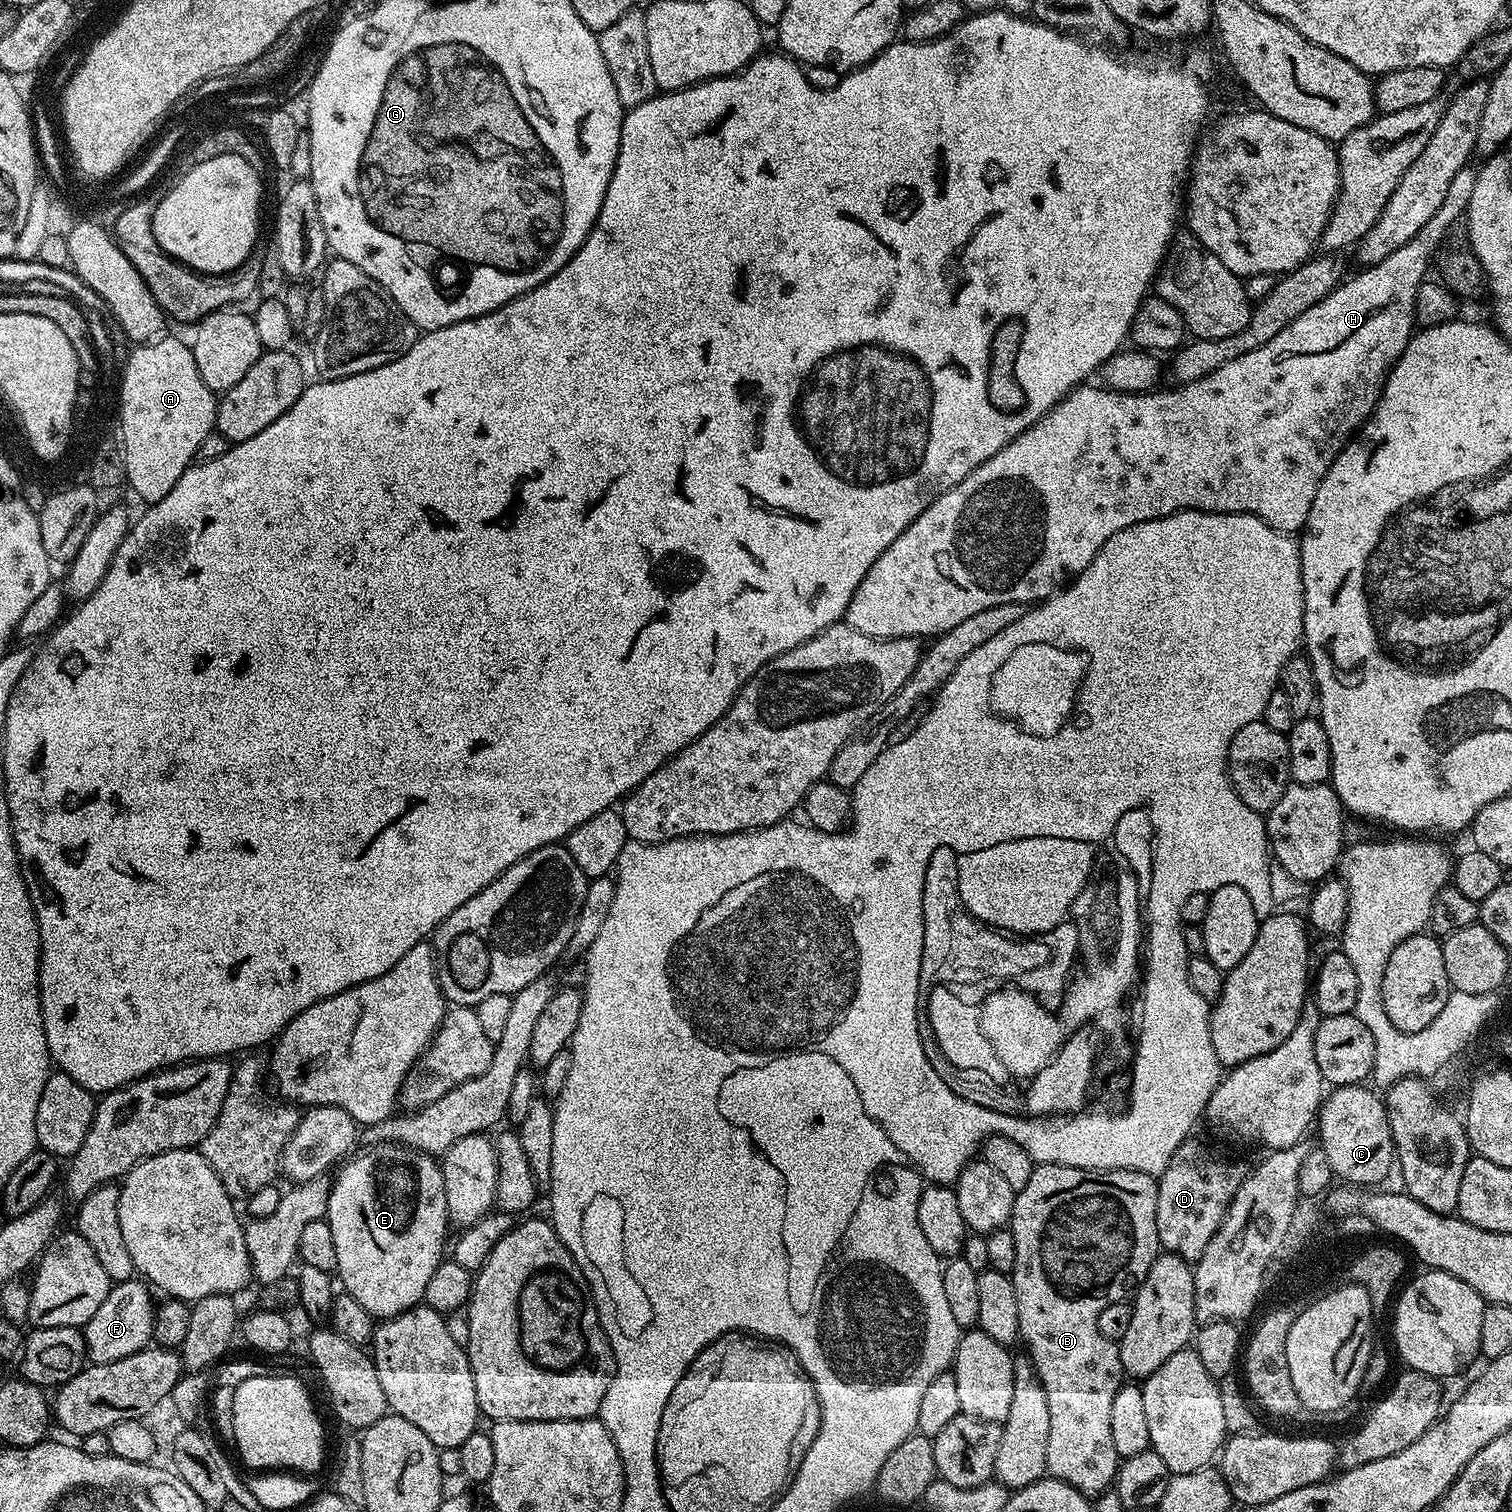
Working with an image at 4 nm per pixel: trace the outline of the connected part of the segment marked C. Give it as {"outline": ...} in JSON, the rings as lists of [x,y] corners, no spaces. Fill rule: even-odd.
{"outline":[[[1342,1084],[1333,1087],[1323,1097],[1318,1113],[1320,1124],[1319,1147],[1330,1158],[1330,1166],[1341,1181],[1352,1186],[1376,1186],[1394,1168],[1392,1127],[1388,1121],[1385,1101],[1375,1096],[1371,1087],[1358,1084]]]}

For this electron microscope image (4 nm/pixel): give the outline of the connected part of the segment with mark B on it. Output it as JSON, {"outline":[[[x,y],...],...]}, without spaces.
{"outline":[[[1037,1164],[1033,1167],[1030,1174],[1030,1182],[1026,1182],[1026,1186],[1022,1186],[1022,1190],[1016,1193],[1016,1201],[1014,1202],[1014,1210],[1012,1211],[1012,1219],[1010,1227],[1014,1234],[1014,1246],[1017,1251],[1017,1256],[1014,1257],[1014,1270],[1010,1273],[1012,1277],[1012,1285],[1014,1286],[1014,1294],[1018,1298],[1018,1322],[1020,1323],[1019,1339],[1024,1340],[1024,1344],[1029,1348],[1030,1359],[1037,1376],[1040,1378],[1040,1385],[1042,1390],[1046,1390],[1046,1402],[1050,1405],[1050,1442],[1046,1445],[1046,1466],[1048,1467],[1047,1475],[1053,1480],[1061,1480],[1070,1486],[1074,1486],[1084,1496],[1089,1498],[1096,1498],[1101,1493],[1109,1491],[1113,1487],[1116,1470],[1121,1463],[1122,1457],[1114,1450],[1114,1438],[1110,1438],[1110,1409],[1114,1403],[1114,1394],[1118,1394],[1120,1385],[1125,1383],[1126,1377],[1124,1375],[1124,1367],[1120,1361],[1120,1346],[1117,1341],[1110,1338],[1102,1338],[1102,1334],[1098,1330],[1098,1314],[1102,1314],[1102,1310],[1106,1310],[1106,1306],[1110,1306],[1119,1300],[1128,1300],[1129,1297],[1135,1293],[1136,1289],[1140,1287],[1140,1283],[1146,1278],[1146,1274],[1150,1270],[1150,1266],[1156,1260],[1157,1256],[1161,1255],[1162,1249],[1160,1247],[1160,1239],[1158,1238],[1158,1226],[1156,1225],[1156,1211],[1158,1210],[1158,1190],[1156,1185],[1158,1183],[1157,1177],[1150,1174],[1142,1174],[1134,1170],[1106,1170],[1105,1172],[1091,1172],[1085,1168],[1074,1168],[1070,1164]]]}

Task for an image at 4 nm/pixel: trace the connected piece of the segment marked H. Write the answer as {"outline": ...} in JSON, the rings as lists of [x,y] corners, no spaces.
{"outline":[[[1469,166],[1460,168],[1458,174],[1450,181],[1450,190],[1446,190],[1446,199],[1442,206],[1434,213],[1434,218],[1406,242],[1399,250],[1394,250],[1390,258],[1382,258],[1382,262],[1369,264],[1357,276],[1349,275],[1329,296],[1322,298],[1306,314],[1294,318],[1282,334],[1274,334],[1266,346],[1258,346],[1258,350],[1250,350],[1250,354],[1242,354],[1242,358],[1234,358],[1234,362],[1226,362],[1226,366],[1218,366],[1210,374],[1198,378],[1189,384],[1181,384],[1173,387],[1173,392],[1160,392],[1153,390],[1143,394],[1135,392],[1114,392],[1107,386],[1100,388],[1088,388],[1081,386],[1072,389],[1063,400],[1059,400],[1046,415],[1034,426],[1030,426],[1018,438],[1011,440],[994,458],[982,462],[958,486],[938,497],[898,538],[894,538],[892,545],[886,549],[866,570],[866,578],[858,582],[858,590],[854,590],[854,598],[850,598],[850,606],[846,606],[843,623],[848,624],[854,630],[862,634],[870,634],[872,638],[935,638],[943,632],[954,630],[966,618],[986,610],[989,606],[1002,606],[1003,604],[1022,604],[1025,606],[1035,605],[1043,602],[1053,595],[1061,586],[1067,585],[1069,581],[1080,575],[1080,571],[1089,564],[1102,550],[1102,546],[1118,530],[1126,530],[1126,526],[1157,520],[1163,516],[1173,516],[1176,512],[1245,512],[1251,516],[1257,516],[1262,522],[1266,522],[1276,532],[1285,534],[1296,534],[1303,529],[1304,523],[1308,520],[1310,506],[1314,506],[1314,494],[1318,494],[1318,486],[1322,478],[1326,478],[1326,470],[1334,462],[1334,458],[1345,448],[1349,440],[1360,431],[1360,425],[1371,416],[1376,403],[1380,400],[1380,390],[1384,387],[1384,381],[1388,379],[1396,359],[1406,350],[1409,340],[1414,335],[1416,324],[1416,311],[1414,302],[1418,294],[1418,286],[1424,283],[1429,275],[1428,262],[1432,258],[1436,247],[1444,240],[1448,227],[1456,219],[1463,217],[1468,210],[1470,194],[1474,194],[1474,182],[1476,181],[1477,169]]]}

